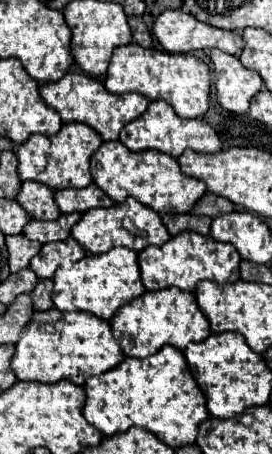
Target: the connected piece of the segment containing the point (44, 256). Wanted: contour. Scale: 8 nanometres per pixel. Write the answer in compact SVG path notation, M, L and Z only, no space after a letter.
M68 237L66 241L54 241L54 243L46 243L42 245L40 253L30 261L30 269L34 269L34 273L38 277L52 277L56 273L56 269L64 267L70 269L76 261L84 259L86 255L94 255L86 252L72 237Z

